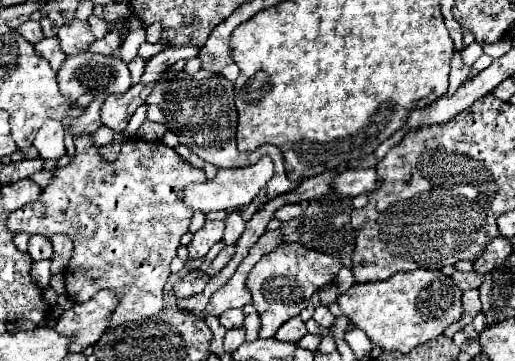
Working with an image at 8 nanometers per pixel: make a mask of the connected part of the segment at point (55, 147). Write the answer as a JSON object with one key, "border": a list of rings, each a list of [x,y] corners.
{"border":[[[56,120],[44,122],[44,126],[38,130],[34,138],[34,146],[40,152],[42,158],[52,158],[58,160],[66,148],[64,148],[64,128]]]}

